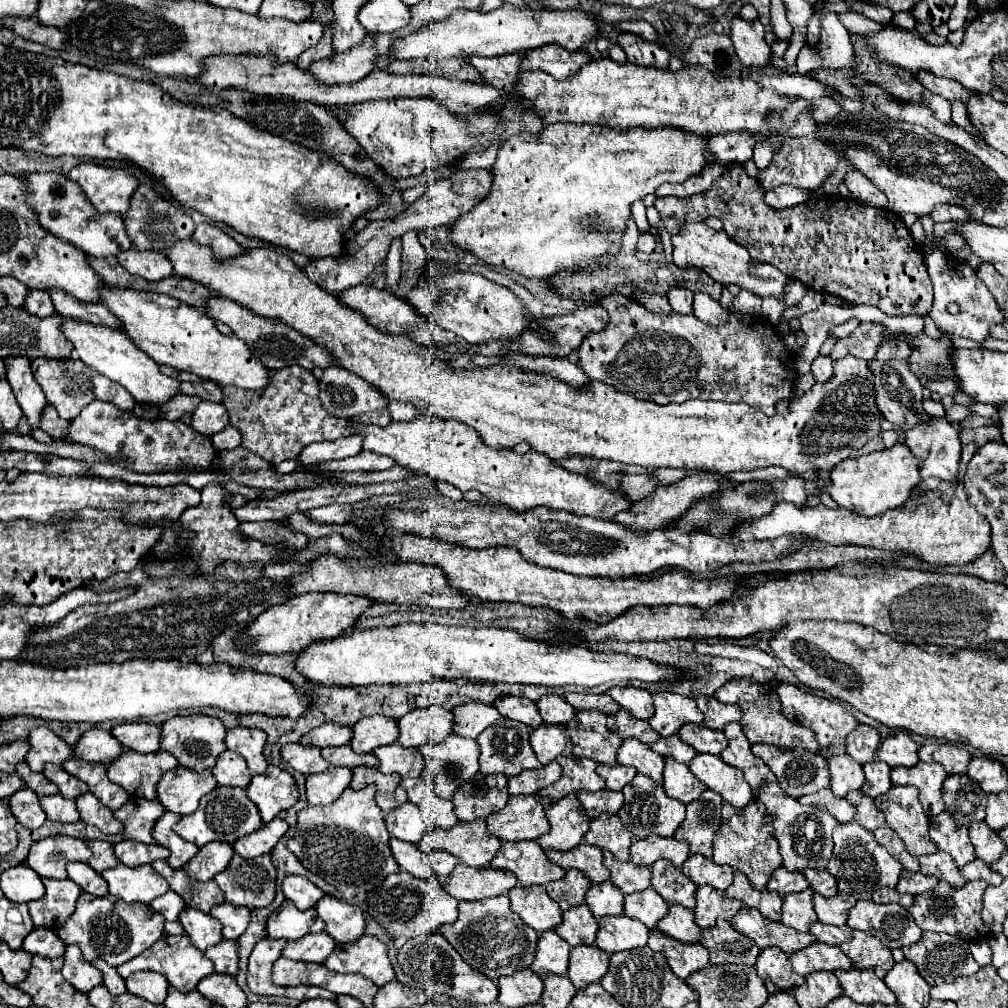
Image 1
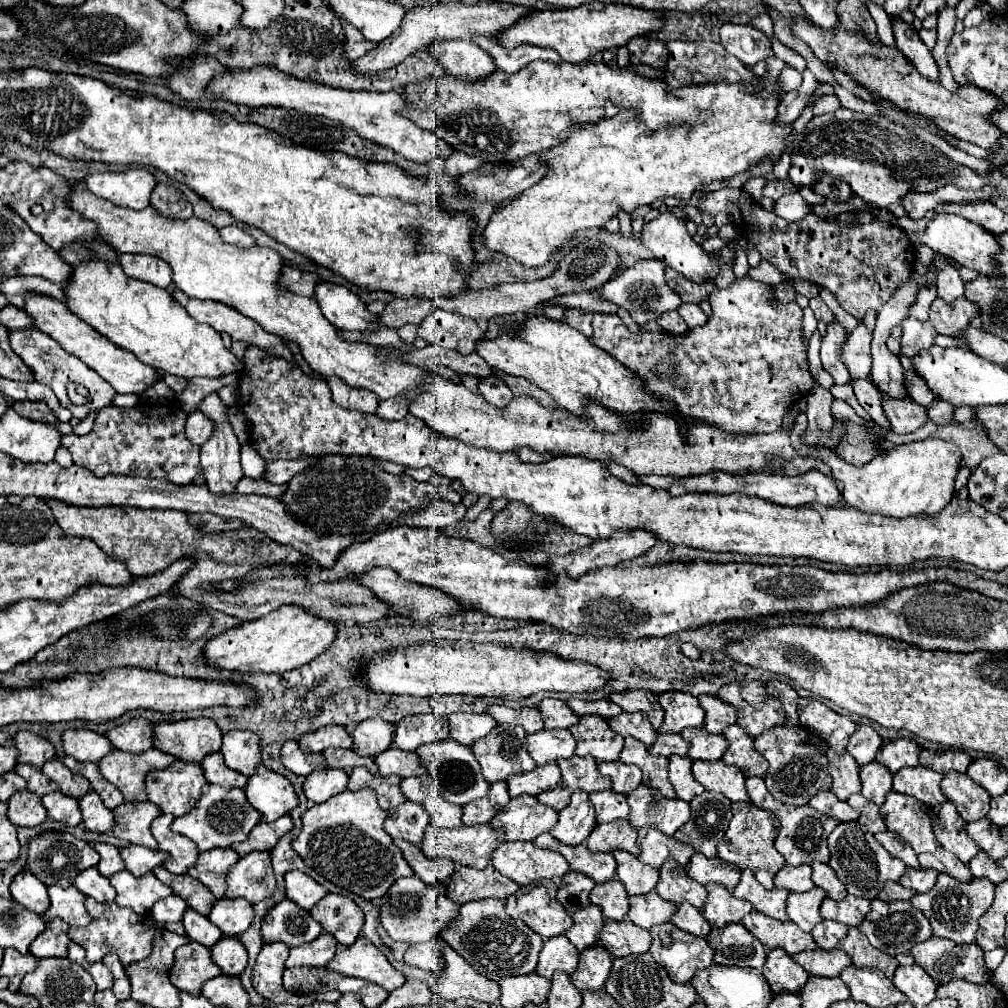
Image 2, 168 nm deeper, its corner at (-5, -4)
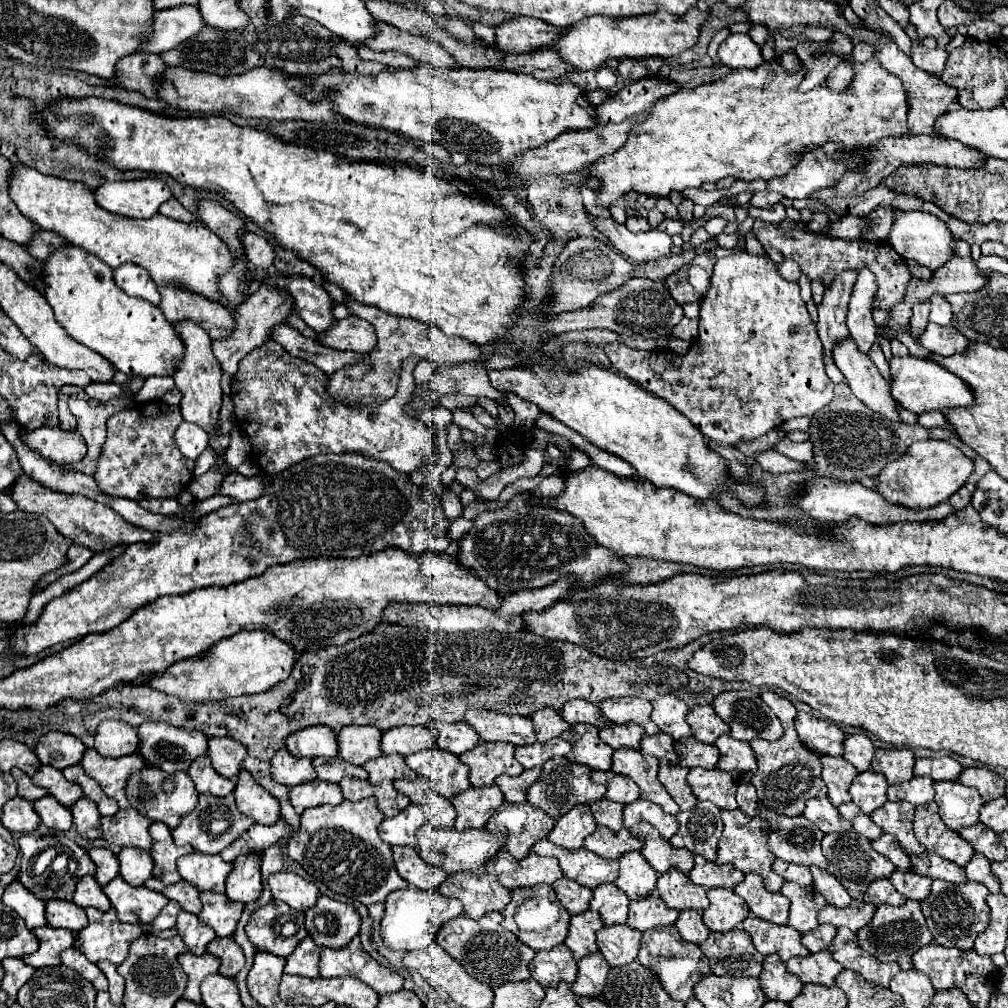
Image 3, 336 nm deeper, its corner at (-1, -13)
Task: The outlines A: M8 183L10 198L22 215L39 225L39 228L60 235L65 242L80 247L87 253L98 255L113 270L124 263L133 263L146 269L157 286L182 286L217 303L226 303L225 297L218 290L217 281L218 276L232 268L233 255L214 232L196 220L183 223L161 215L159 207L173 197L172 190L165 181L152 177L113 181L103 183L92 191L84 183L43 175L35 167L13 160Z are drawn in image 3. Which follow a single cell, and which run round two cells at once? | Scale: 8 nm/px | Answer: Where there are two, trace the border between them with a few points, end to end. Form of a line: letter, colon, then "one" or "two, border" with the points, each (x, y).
A: two, border (95, 191), (93, 193), (94, 201), (116, 214), (148, 218), (158, 212)

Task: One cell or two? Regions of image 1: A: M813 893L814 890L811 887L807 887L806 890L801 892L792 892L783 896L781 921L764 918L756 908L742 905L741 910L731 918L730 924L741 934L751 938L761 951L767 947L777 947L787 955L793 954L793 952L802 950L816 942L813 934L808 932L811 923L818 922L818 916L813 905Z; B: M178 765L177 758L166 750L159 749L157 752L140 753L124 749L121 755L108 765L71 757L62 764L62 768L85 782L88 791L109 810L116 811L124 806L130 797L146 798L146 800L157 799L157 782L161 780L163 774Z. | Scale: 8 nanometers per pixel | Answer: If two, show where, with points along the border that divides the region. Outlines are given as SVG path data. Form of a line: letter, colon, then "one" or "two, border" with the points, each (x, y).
A: two, border (779, 921), (799, 931), (807, 931)
B: two, border (106, 765), (106, 775), (130, 796)

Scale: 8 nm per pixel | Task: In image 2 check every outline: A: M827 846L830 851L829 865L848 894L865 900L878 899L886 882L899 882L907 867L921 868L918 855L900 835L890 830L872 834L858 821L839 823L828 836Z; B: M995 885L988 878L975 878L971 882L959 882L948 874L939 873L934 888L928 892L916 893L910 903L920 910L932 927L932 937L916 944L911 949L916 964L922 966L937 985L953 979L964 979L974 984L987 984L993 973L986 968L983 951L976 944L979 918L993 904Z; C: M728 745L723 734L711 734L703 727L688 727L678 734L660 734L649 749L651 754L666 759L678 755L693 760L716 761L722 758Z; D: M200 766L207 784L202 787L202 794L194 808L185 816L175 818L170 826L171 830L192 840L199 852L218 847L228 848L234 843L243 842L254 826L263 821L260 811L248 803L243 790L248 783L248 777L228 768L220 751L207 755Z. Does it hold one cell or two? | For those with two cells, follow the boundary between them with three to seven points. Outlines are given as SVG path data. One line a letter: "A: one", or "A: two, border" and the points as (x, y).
A: two, border (875, 834), (875, 839), (906, 867)
B: two, border (933, 935), (947, 937), (957, 943), (975, 943)
C: two, border (681, 733), (680, 735), (689, 744), (687, 749), (688, 755)
D: two, border (207, 783), (217, 783), (222, 786), (239, 787), (242, 789)

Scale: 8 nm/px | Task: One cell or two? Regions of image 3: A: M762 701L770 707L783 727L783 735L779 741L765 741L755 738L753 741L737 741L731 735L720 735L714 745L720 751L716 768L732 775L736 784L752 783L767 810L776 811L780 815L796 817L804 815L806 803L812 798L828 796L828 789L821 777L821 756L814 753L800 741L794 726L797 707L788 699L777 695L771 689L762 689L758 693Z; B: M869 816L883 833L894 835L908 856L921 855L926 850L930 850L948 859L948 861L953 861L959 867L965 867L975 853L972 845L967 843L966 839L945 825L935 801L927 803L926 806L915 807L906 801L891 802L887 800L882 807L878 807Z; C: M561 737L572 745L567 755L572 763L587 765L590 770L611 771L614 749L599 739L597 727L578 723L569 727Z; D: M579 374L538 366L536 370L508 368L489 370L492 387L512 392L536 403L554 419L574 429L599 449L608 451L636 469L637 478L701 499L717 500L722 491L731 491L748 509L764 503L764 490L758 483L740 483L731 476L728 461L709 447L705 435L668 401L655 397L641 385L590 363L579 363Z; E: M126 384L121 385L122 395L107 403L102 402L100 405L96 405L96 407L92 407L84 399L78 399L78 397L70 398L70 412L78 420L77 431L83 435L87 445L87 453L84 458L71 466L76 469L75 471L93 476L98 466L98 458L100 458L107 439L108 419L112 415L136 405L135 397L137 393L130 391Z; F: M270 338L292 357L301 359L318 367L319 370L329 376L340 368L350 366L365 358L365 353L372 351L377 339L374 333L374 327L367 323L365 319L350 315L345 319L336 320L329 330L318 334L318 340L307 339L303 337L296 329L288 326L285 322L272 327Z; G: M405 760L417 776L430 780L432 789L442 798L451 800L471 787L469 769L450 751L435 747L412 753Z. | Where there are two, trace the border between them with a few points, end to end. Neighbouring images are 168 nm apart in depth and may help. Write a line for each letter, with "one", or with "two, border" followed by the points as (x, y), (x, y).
A: two, border (749, 742), (748, 744), (756, 760), (756, 768), (751, 775), (751, 782)
B: two, border (915, 807), (912, 817), (913, 833), (915, 838), (926, 849)
C: one
D: one
E: one
F: two, border (316, 341), (337, 350), (364, 354)
G: one

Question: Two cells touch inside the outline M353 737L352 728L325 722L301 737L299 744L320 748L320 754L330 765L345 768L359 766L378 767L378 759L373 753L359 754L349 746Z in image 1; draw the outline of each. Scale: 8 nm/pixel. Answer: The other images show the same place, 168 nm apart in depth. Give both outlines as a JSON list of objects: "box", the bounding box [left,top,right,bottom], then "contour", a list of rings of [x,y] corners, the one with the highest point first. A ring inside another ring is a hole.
[{"box":[298,722,352,749],"contour":[[[325,722],[303,735],[298,743],[305,747],[323,749],[349,745],[352,737],[352,728],[342,726],[337,722]]]},{"box":[320,745,378,768],"contour":[[[349,745],[339,747],[326,747],[320,749],[320,754],[330,765],[345,768],[357,768],[359,766],[378,767],[378,759],[373,753],[359,754]]]}]

